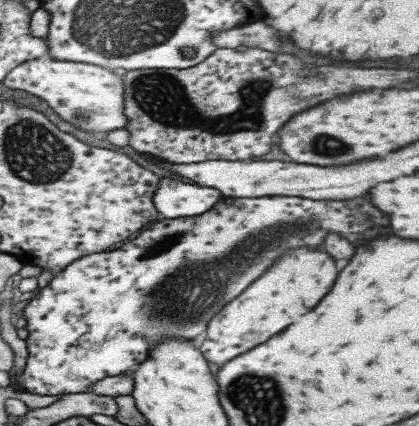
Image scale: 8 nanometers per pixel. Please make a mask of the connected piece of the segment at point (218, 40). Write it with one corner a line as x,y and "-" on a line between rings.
253,22
247,28
213,32
211,42
215,44
215,48
231,48
231,50
235,50
237,46
259,46
271,52
279,50
279,34
271,32
271,28
267,28
263,22

